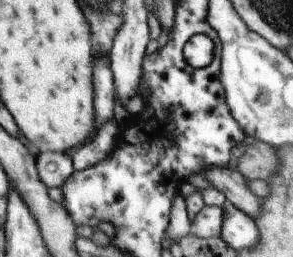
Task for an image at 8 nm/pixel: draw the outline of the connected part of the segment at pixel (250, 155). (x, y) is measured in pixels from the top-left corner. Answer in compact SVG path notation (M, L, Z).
M254 141L245 147L235 169L247 182L266 179L276 169L276 153L266 142Z

